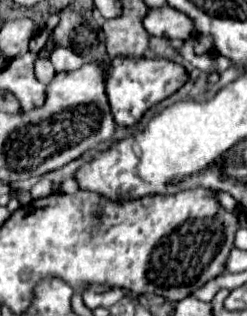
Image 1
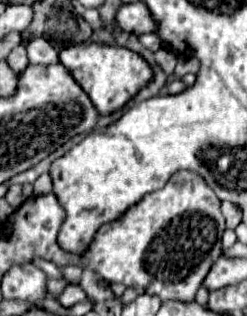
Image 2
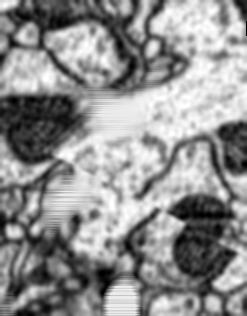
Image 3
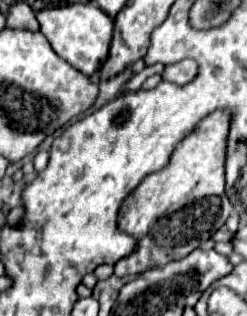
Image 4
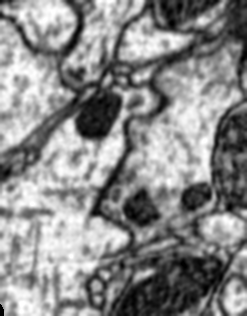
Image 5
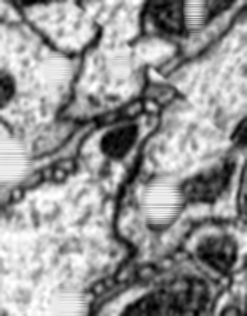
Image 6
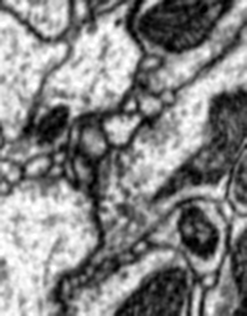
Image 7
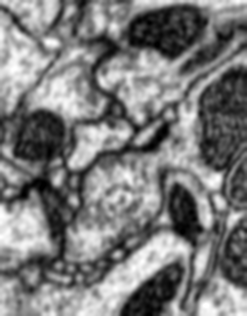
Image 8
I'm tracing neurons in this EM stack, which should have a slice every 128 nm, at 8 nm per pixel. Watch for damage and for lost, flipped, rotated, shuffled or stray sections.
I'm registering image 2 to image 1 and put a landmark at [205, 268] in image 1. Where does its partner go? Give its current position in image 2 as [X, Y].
[190, 263]

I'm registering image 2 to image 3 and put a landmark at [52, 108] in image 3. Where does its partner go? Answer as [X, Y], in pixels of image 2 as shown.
[52, 121]

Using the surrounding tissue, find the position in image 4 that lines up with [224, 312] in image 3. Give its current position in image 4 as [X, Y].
[193, 303]

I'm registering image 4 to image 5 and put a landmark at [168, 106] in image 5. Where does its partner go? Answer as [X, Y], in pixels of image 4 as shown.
[186, 117]

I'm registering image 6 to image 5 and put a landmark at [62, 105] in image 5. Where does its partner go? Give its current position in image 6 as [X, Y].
[89, 120]

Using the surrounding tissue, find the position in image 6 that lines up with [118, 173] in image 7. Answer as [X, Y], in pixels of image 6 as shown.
[127, 182]

